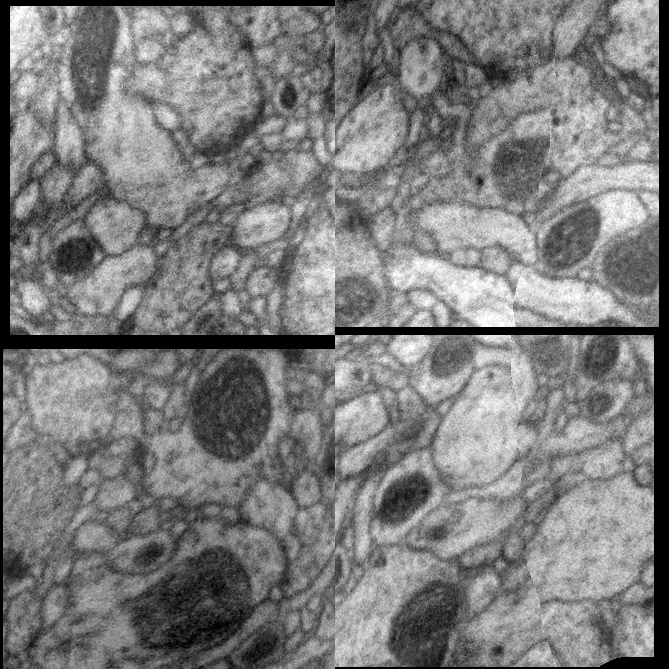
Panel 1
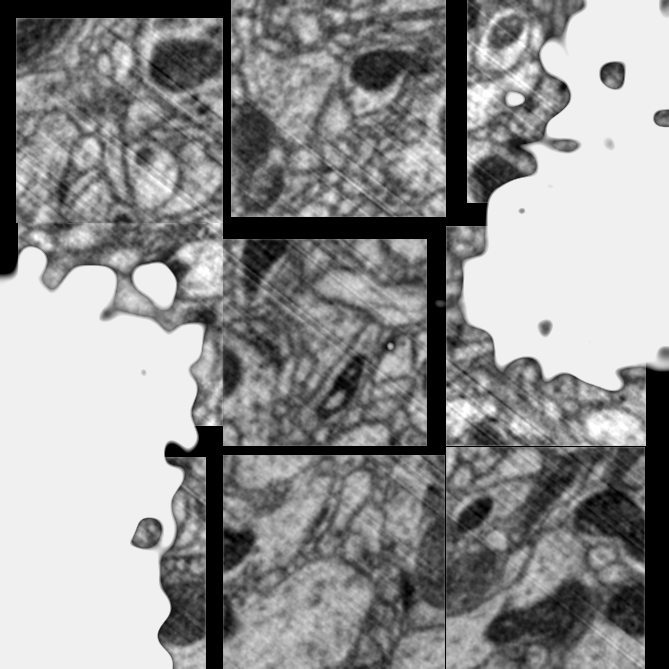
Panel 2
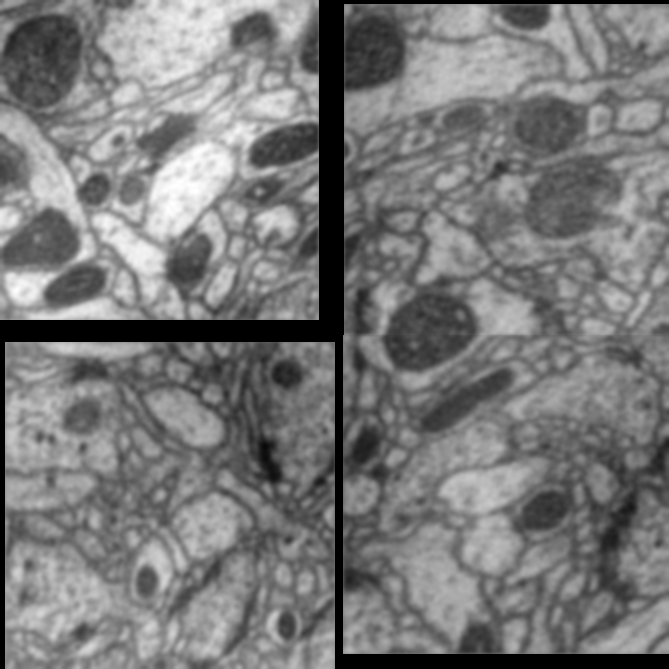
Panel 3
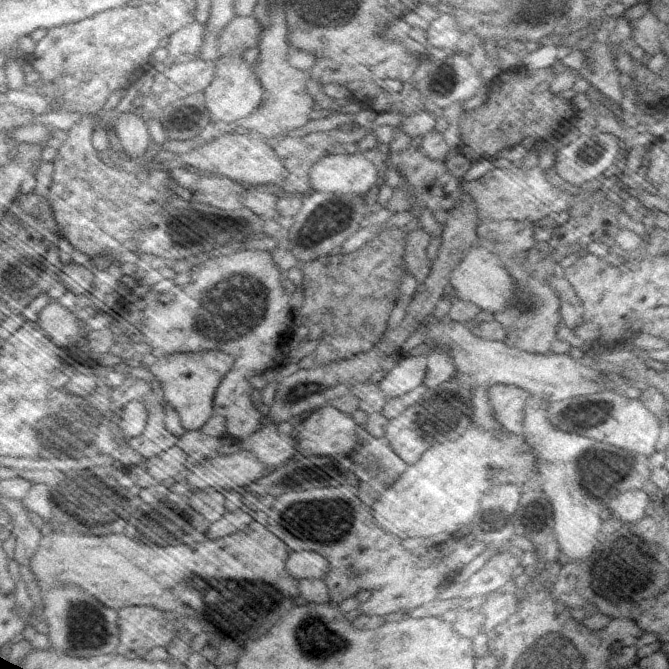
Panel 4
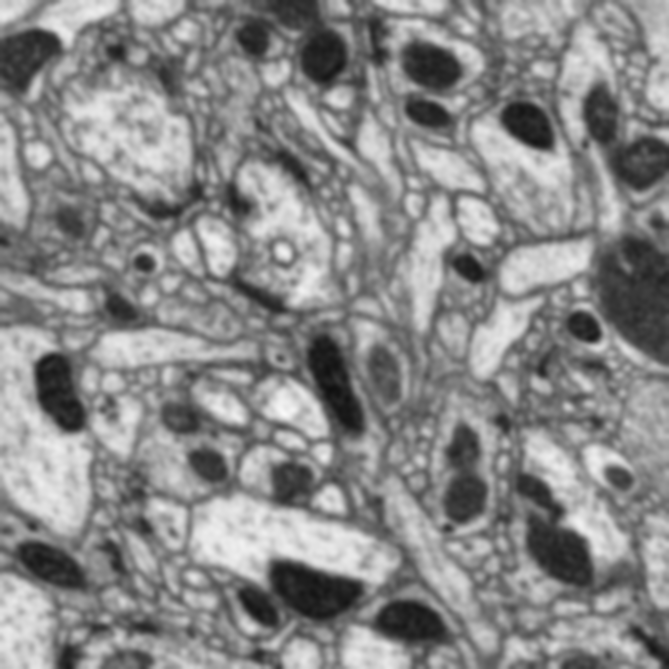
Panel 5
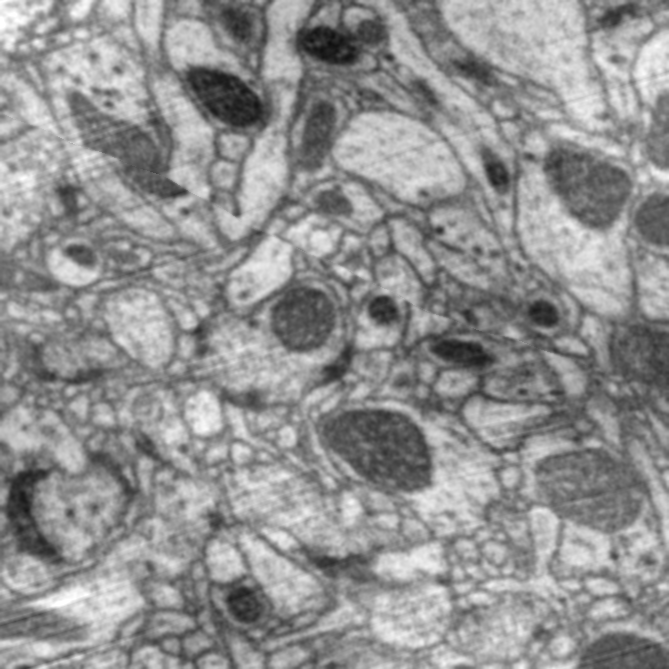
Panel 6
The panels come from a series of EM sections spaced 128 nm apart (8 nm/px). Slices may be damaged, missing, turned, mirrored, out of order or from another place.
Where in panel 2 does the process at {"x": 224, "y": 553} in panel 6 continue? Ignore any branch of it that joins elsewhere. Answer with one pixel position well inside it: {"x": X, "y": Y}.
{"x": 154, "y": 171}

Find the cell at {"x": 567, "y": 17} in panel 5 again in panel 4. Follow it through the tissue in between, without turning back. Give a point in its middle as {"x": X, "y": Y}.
{"x": 81, "y": 66}

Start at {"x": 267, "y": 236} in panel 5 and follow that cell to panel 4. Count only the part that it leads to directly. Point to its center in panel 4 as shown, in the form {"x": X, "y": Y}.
{"x": 235, "y": 304}

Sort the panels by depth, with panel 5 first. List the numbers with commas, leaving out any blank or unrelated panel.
5, 2, 4, 3, 1, 6

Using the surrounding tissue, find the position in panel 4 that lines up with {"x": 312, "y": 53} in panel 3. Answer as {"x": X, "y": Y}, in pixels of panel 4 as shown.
{"x": 280, "y": 612}

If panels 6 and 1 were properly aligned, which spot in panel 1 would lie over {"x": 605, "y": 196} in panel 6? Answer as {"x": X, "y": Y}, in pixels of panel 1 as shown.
{"x": 421, "y": 643}

